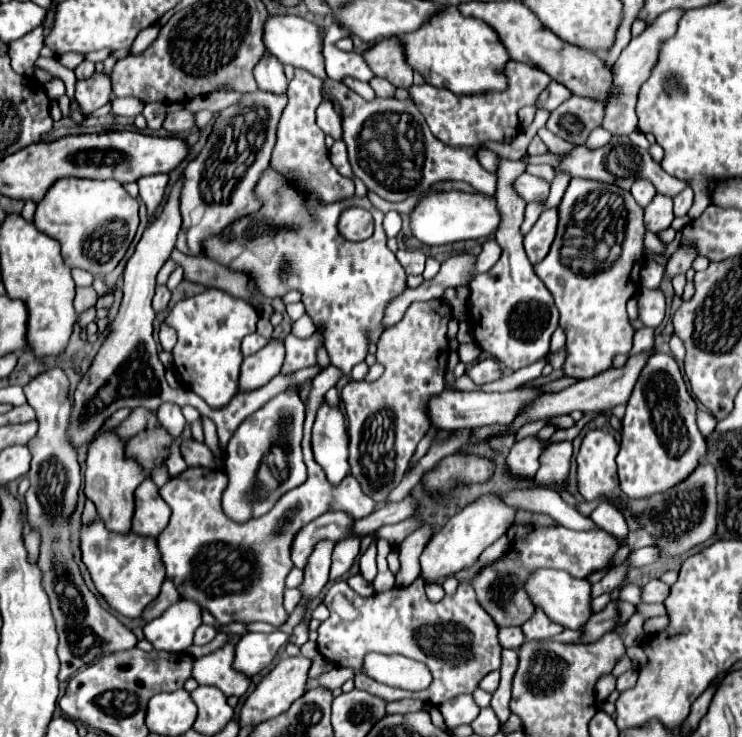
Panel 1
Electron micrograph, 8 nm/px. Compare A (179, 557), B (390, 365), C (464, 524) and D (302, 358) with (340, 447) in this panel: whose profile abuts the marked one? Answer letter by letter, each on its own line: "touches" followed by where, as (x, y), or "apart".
A: touches (313, 454)
B: touches (348, 437)
C: apart
D: apart

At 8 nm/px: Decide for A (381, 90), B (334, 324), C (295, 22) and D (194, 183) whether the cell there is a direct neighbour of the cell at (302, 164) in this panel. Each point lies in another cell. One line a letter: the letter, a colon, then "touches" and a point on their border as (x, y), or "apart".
A: apart
B: touches (306, 186)
C: touches (311, 72)
D: touches (276, 130)

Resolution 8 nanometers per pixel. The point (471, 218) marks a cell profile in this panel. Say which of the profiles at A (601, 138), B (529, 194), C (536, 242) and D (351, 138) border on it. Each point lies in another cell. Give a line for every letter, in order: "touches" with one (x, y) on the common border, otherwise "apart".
A: apart
B: apart
C: apart
D: touches (485, 193)

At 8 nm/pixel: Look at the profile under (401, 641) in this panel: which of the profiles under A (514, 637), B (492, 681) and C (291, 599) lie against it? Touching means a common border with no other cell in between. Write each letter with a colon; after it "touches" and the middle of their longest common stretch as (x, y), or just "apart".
A: touches (498, 638)
B: touches (485, 675)
C: apart

